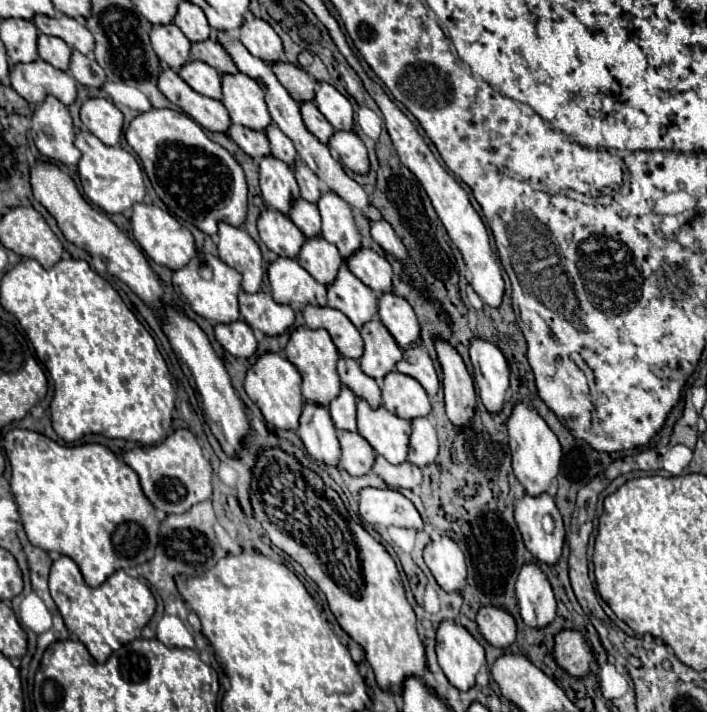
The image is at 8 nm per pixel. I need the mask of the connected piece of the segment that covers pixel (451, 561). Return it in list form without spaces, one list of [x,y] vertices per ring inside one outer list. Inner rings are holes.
[[[441,536],[437,540],[431,540],[425,546],[423,558],[441,588],[449,592],[461,590],[461,586],[465,584],[467,566],[463,552],[451,538]]]

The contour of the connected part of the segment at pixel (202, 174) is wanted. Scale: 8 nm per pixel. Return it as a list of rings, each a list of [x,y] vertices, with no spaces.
[[[151,108],[149,112],[139,114],[131,120],[129,128],[125,130],[125,138],[135,154],[141,158],[143,168],[157,192],[157,196],[165,202],[169,212],[185,222],[195,224],[209,236],[217,234],[219,220],[227,220],[233,226],[241,226],[247,216],[247,184],[243,168],[237,160],[217,142],[213,142],[205,130],[191,120],[187,114],[171,110],[171,108]]]

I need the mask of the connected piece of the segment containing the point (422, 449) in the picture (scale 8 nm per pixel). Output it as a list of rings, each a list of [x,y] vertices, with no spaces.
[[[413,418],[411,420],[413,426],[413,434],[411,434],[411,442],[409,442],[409,454],[407,460],[415,466],[425,466],[431,464],[437,456],[437,432],[435,426],[429,422],[429,418]]]

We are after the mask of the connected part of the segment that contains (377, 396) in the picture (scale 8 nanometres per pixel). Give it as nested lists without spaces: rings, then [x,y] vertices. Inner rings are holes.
[[[341,356],[339,364],[337,364],[337,372],[339,372],[341,384],[347,384],[355,392],[355,396],[363,396],[373,408],[377,408],[381,404],[381,390],[379,390],[375,378],[367,376],[359,368],[357,360]]]

